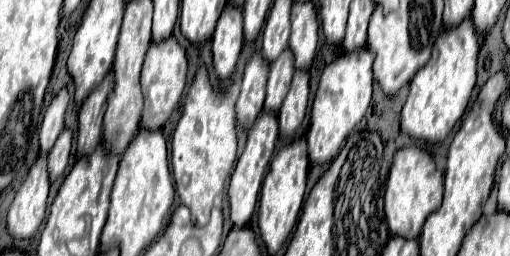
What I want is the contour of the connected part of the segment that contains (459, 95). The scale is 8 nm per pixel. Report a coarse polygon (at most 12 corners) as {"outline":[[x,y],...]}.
{"outline":[[471,17],[435,39],[401,131],[443,141],[475,87]]}

